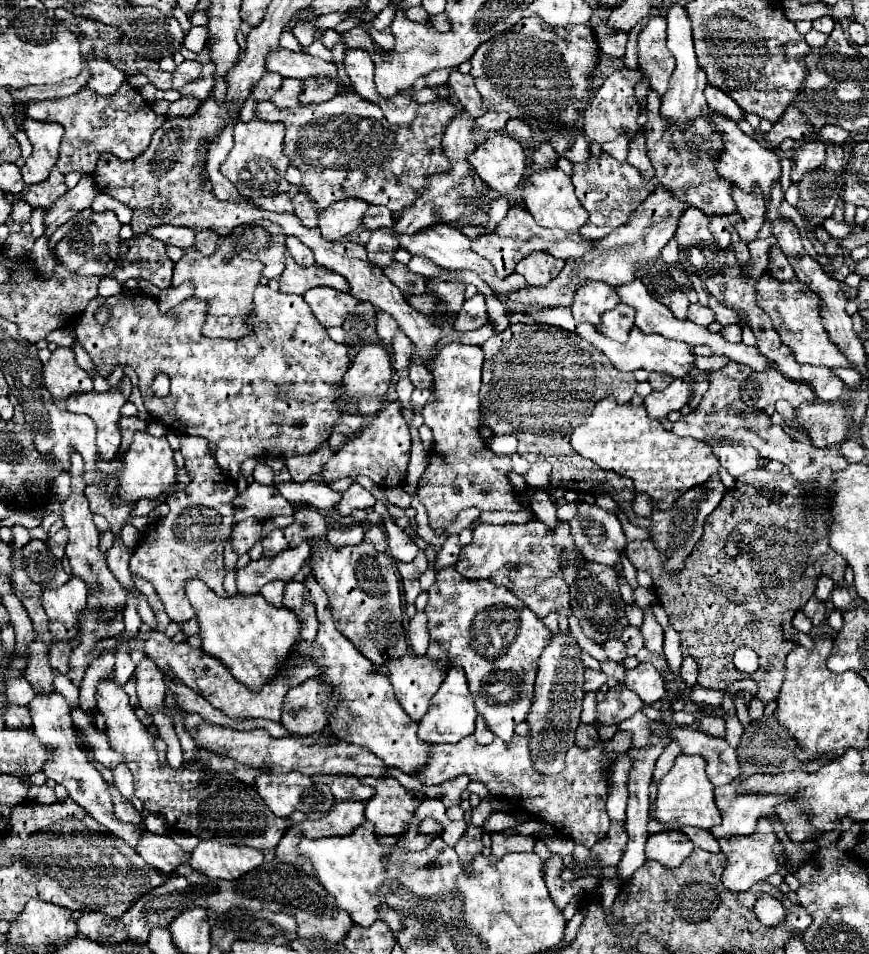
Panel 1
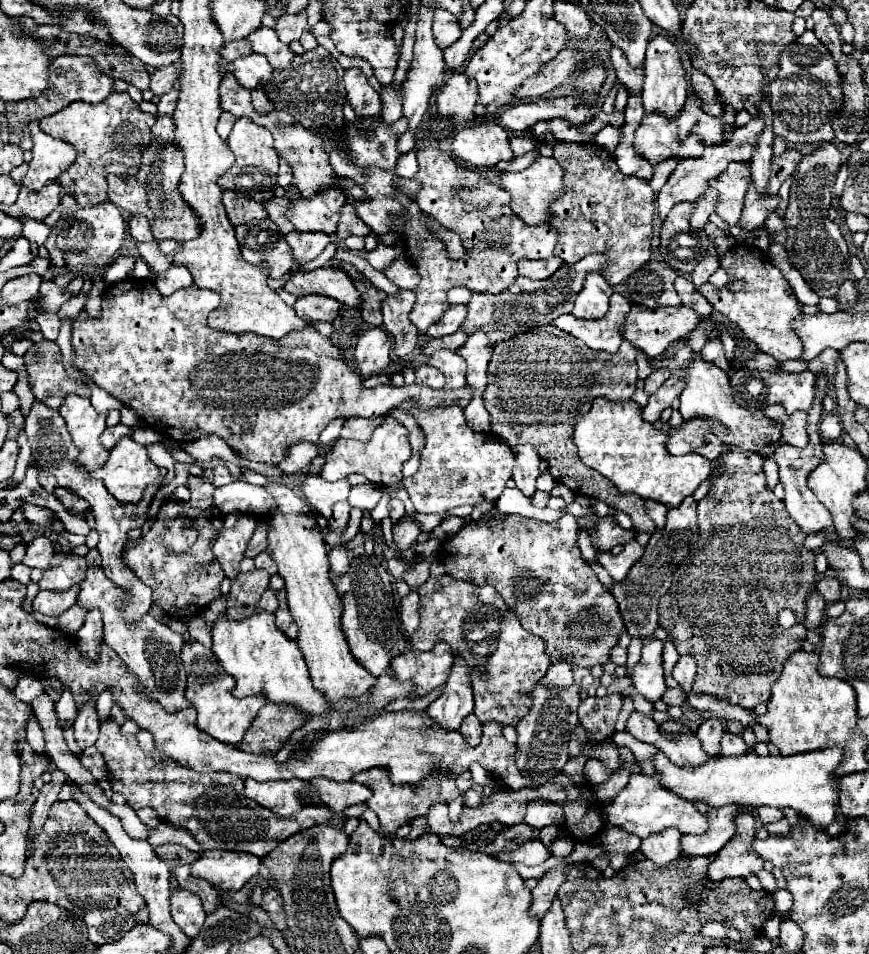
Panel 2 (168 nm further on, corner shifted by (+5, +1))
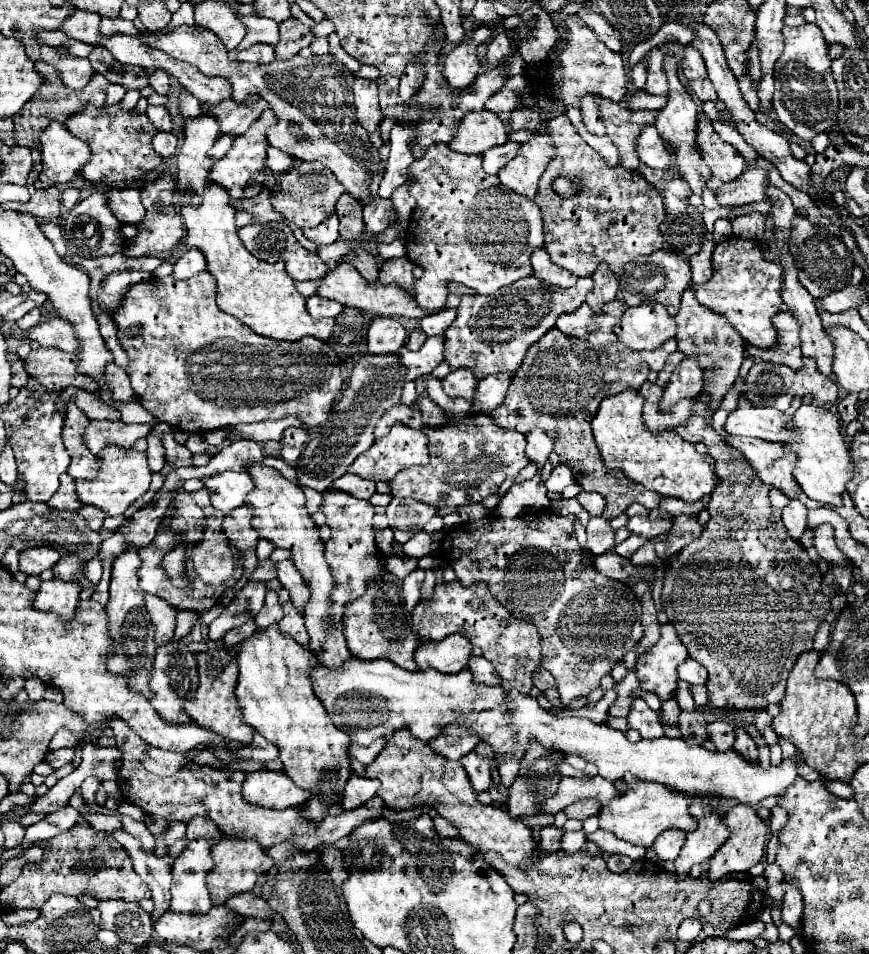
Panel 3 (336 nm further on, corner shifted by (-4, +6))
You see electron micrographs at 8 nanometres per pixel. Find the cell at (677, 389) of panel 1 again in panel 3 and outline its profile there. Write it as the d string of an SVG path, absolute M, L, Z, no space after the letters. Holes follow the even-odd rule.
M690 355L678 365L678 371L672 373L664 397L660 401L660 411L668 413L680 399L686 397L696 397L698 391L702 389L702 375L704 369L698 365L698 355Z

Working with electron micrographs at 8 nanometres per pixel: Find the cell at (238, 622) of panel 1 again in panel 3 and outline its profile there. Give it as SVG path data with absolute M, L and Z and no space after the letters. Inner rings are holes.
M270 625L264 631L258 629L236 647L236 661L240 665L236 697L240 699L244 723L274 743L280 749L284 773L298 787L314 793L304 803L302 815L318 821L322 815L342 813L342 787L350 777L350 763L346 763L350 737L330 721L322 701L312 689L312 673L322 665L318 655L298 645L290 635L282 633L278 625Z

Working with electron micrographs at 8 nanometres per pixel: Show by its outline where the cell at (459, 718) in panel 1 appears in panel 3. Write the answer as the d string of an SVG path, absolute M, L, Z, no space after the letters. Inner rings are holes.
M472 655L470 661L468 661L468 671L472 673L474 683L490 685L490 687L500 685L500 675L496 673L494 665L488 659L484 659L484 657L474 657Z

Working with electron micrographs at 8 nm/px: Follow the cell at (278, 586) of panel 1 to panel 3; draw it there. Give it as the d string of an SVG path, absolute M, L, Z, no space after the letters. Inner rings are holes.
M268 591L266 593L266 601L262 611L254 617L258 629L266 629L272 623L278 623L282 619L282 605L278 601L278 593L276 591Z

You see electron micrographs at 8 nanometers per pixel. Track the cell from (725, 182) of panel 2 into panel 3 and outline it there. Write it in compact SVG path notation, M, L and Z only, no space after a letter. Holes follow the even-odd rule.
M704 113L698 117L696 143L702 151L702 159L712 169L712 179L708 183L708 189L712 189L714 193L718 193L724 183L734 181L744 173L744 169L746 169L744 157L736 151L736 147L724 143L716 135L710 119Z

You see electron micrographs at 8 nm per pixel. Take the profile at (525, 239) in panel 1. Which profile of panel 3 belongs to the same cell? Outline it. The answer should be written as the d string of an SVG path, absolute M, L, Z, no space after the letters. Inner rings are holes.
M434 143L408 167L408 191L416 199L416 209L404 245L406 257L424 269L424 275L414 283L414 293L420 309L428 315L446 307L450 281L466 283L480 295L492 295L500 287L533 275L530 255L534 249L544 247L540 209L534 201L518 199L518 195L506 191L496 175L488 175L482 169L482 155L462 155L452 151L446 143Z

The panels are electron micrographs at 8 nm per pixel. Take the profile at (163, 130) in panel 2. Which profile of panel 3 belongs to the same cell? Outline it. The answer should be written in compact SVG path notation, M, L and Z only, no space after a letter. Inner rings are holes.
M158 131L152 139L154 151L160 153L164 159L170 159L176 155L176 147L178 147L178 135L172 131Z

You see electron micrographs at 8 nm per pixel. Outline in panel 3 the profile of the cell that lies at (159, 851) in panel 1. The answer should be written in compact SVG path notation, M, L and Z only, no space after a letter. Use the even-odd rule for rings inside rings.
M238 893L238 895L230 895L224 903L224 907L228 907L230 911L242 915L242 917L258 917L258 919L274 919L274 925L272 925L272 931L274 933L286 933L288 927L286 923L280 919L280 915L262 899L262 897L256 897L254 893Z

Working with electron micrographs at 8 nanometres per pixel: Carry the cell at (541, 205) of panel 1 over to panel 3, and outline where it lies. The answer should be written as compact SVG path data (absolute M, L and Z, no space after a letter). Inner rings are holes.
M536 135L522 143L522 151L498 173L502 185L524 199L534 199L538 179L554 159L554 145L548 135Z

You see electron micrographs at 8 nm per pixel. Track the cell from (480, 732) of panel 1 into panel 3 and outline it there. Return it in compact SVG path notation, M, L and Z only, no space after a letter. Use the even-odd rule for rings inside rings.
M452 723L450 727L446 727L446 733L438 735L436 739L430 741L430 745L434 745L434 751L444 755L446 759L462 759L478 743L480 743L478 735L474 735L462 723Z

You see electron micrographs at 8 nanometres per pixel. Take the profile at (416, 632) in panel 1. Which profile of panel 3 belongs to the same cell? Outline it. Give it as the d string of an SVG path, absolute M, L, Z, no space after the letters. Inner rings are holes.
M414 569L404 581L402 581L402 595L404 595L404 603L408 611L414 611L416 605L420 603L420 587L424 581L424 571L422 569Z

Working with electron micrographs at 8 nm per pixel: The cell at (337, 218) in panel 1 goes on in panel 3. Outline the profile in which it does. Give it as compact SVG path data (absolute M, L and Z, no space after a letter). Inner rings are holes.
M298 161L288 173L276 179L276 187L272 189L272 205L278 213L282 213L290 223L294 223L300 229L316 227L324 219L336 213L336 201L344 193L344 187L334 179L334 173L320 163L306 163Z

